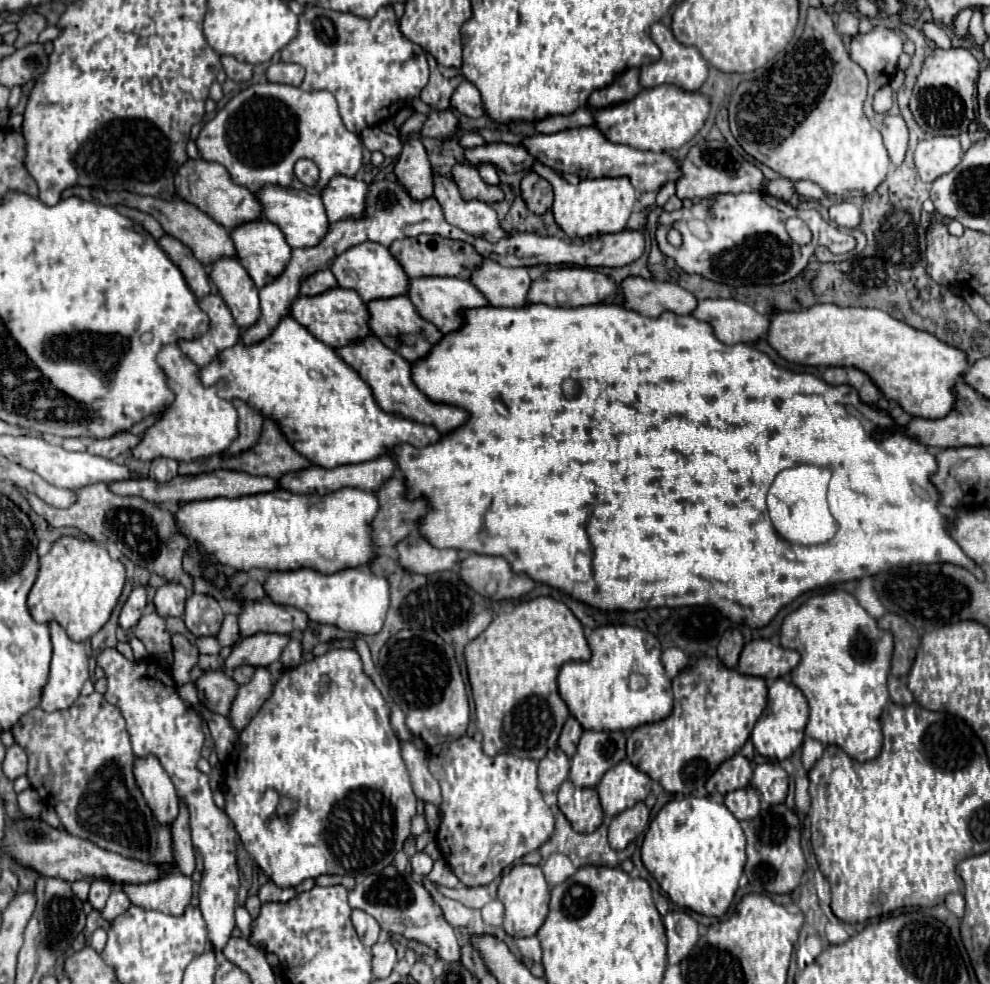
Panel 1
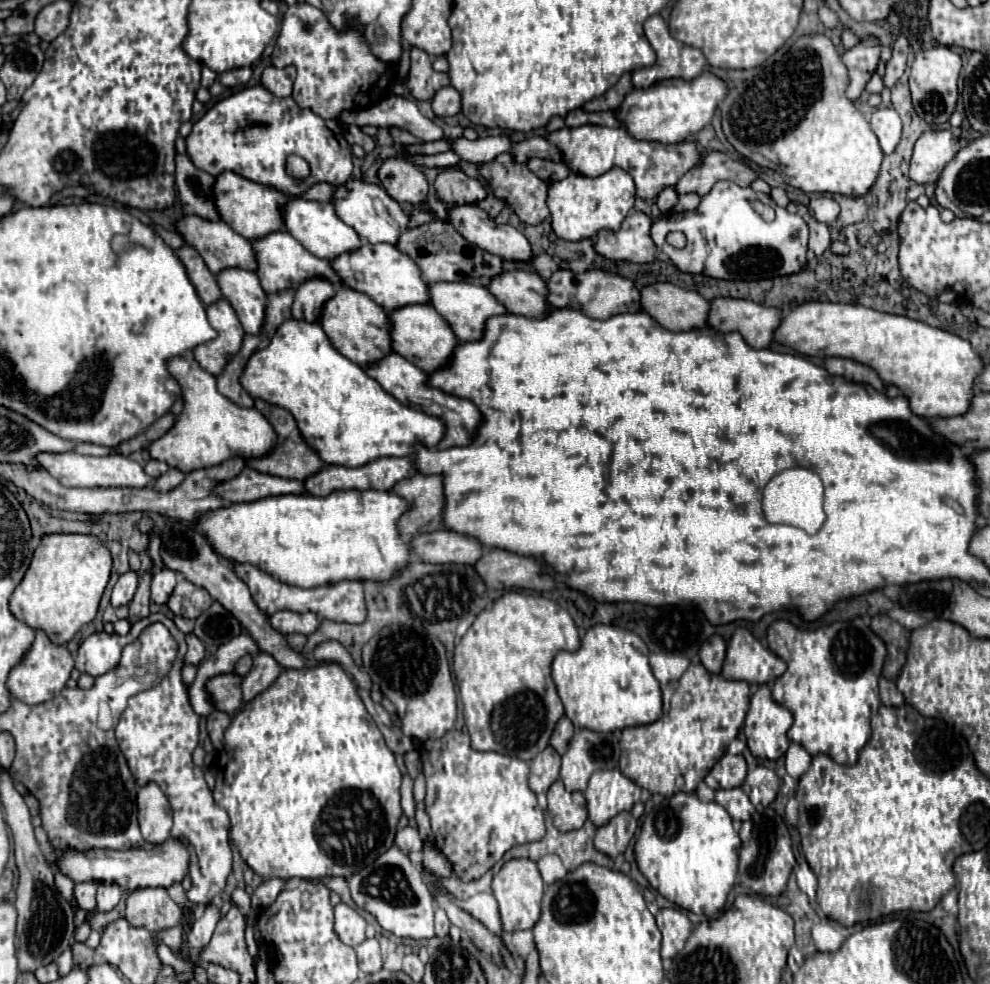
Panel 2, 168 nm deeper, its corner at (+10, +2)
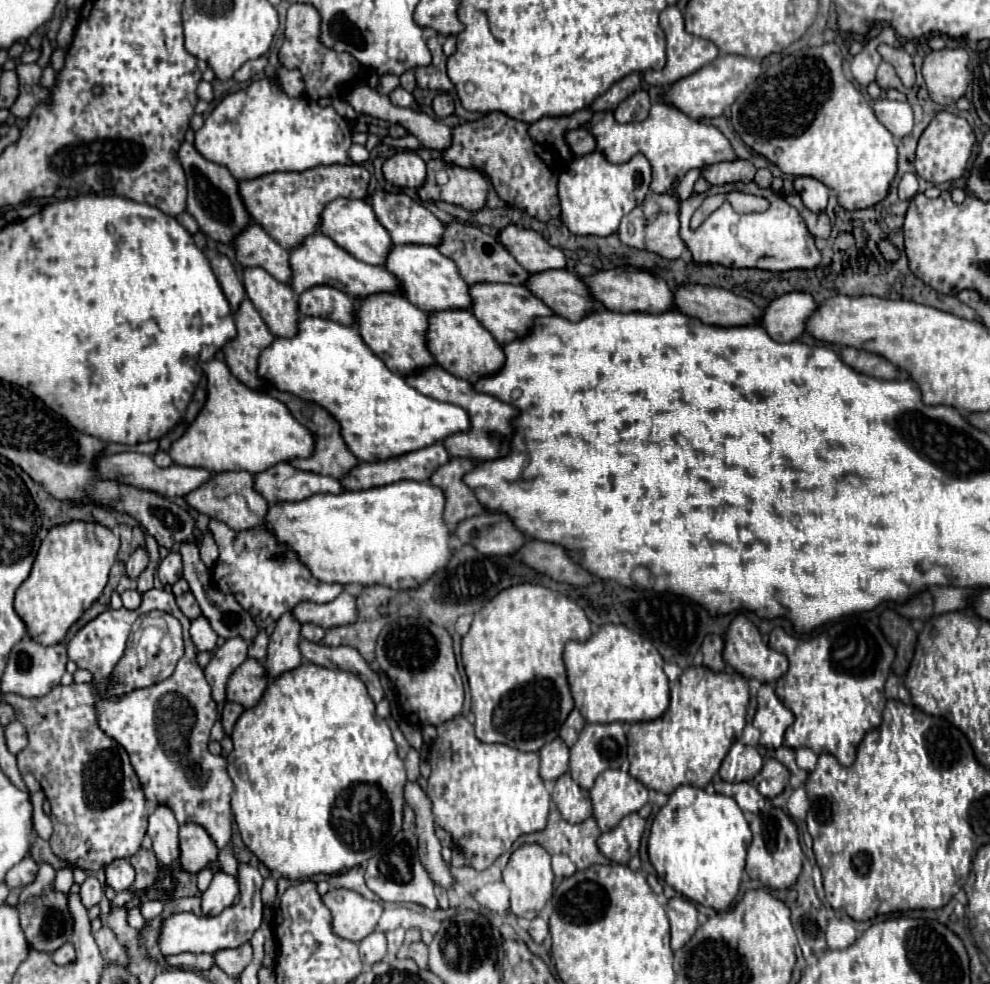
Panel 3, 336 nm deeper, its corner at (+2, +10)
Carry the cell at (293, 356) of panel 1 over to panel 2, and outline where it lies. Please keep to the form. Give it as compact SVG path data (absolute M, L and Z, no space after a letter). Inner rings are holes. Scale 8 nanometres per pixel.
M294 319L284 321L276 329L268 347L260 349L250 357L250 361L246 361L246 367L242 371L242 387L254 399L262 399L282 409L288 409L294 415L304 441L328 465L358 467L378 457L412 455L414 443L436 447L444 435L444 425L440 419L430 417L412 407L406 407L400 401L396 401L392 395L388 395L374 379L370 379L364 373L360 365L352 363L332 347L324 329L318 323L294 321Z

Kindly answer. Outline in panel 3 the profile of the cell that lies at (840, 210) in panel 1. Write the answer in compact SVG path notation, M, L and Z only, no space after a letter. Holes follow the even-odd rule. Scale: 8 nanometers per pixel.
M796 177L794 191L802 197L806 209L820 213L826 209L828 203L828 187L814 177Z

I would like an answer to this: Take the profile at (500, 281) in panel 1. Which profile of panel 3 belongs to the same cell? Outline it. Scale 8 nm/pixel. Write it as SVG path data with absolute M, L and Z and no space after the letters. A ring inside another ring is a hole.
M566 269L530 275L526 287L556 315L568 321L580 321L586 317L586 313L596 309L596 299L590 295L590 287L578 275Z

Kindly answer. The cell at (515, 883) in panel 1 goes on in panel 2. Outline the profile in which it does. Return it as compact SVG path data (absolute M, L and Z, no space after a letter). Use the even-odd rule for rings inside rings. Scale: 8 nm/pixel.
M510 859L502 865L502 869L494 875L492 881L492 893L500 905L500 917L502 917L502 931L522 931L532 929L534 923L540 919L540 903L544 895L544 883L536 869L536 863L530 859Z

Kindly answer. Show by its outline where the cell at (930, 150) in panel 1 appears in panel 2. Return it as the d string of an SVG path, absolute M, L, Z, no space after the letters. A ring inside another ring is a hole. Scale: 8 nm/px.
M926 131L914 145L910 179L916 183L934 183L958 149L960 143L950 131Z

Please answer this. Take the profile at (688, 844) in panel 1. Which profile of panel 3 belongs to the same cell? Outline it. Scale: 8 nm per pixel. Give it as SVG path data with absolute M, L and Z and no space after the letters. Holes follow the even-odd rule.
M718 776L714 777L705 788L680 785L670 795L668 803L658 811L652 823L650 839L648 839L648 855L650 855L650 863L654 865L656 873L678 893L682 893L690 901L700 903L704 907L726 911L732 905L734 897L738 895L745 871L746 851L750 847L752 833L738 803L732 797L726 797L715 791L713 785L718 780Z

